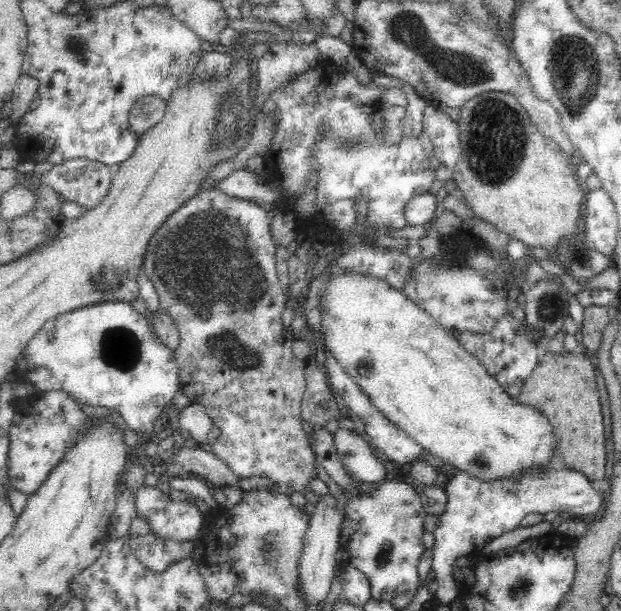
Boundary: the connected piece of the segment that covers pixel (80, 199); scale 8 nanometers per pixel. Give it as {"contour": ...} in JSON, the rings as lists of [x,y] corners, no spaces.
{"contour":[[[70,159],[56,164],[50,172],[41,176],[40,182],[53,188],[65,201],[91,209],[108,194],[112,171],[113,168],[98,161]]]}

